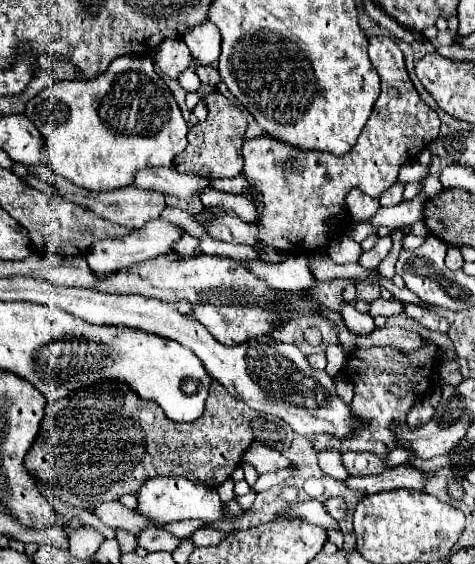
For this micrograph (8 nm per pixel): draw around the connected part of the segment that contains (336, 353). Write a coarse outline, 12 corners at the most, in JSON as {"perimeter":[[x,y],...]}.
{"perimeter":[[340,346],[326,350],[326,372],[336,378],[344,368],[346,354]]}

